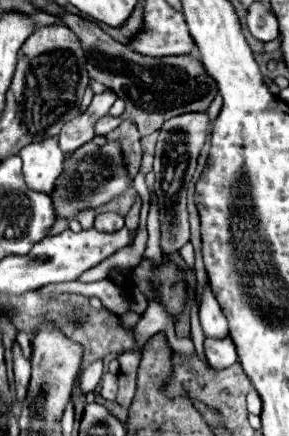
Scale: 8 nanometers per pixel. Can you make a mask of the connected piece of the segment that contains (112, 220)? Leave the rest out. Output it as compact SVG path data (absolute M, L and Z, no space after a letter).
M104 212L98 214L94 220L94 228L100 232L116 232L124 226L124 216L116 214L116 212Z

